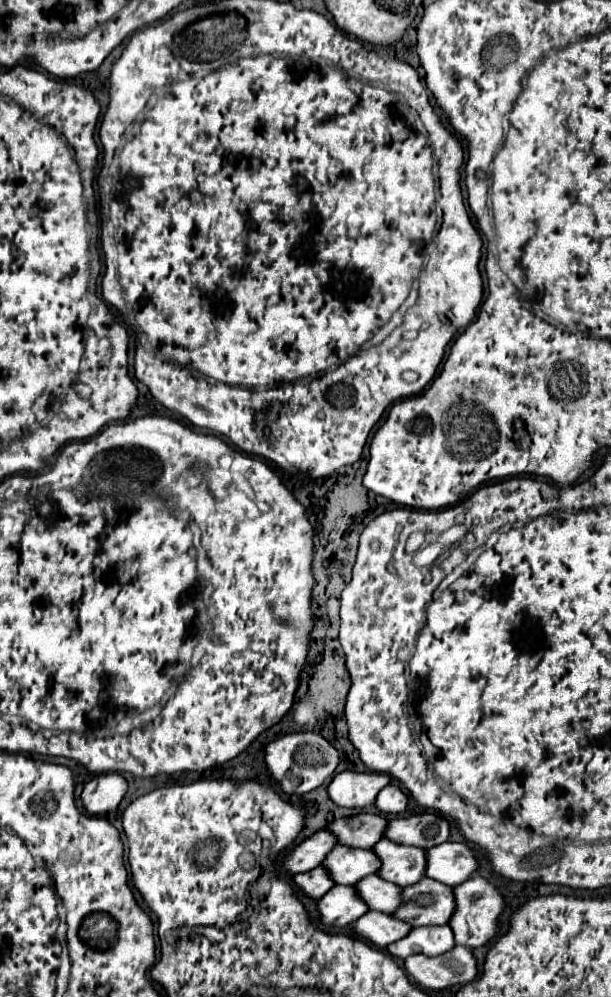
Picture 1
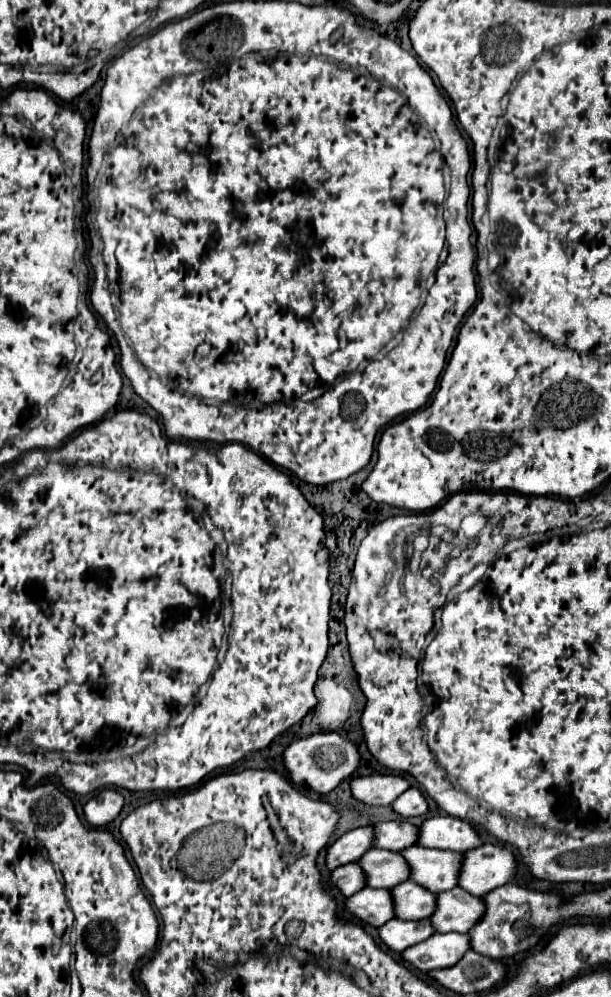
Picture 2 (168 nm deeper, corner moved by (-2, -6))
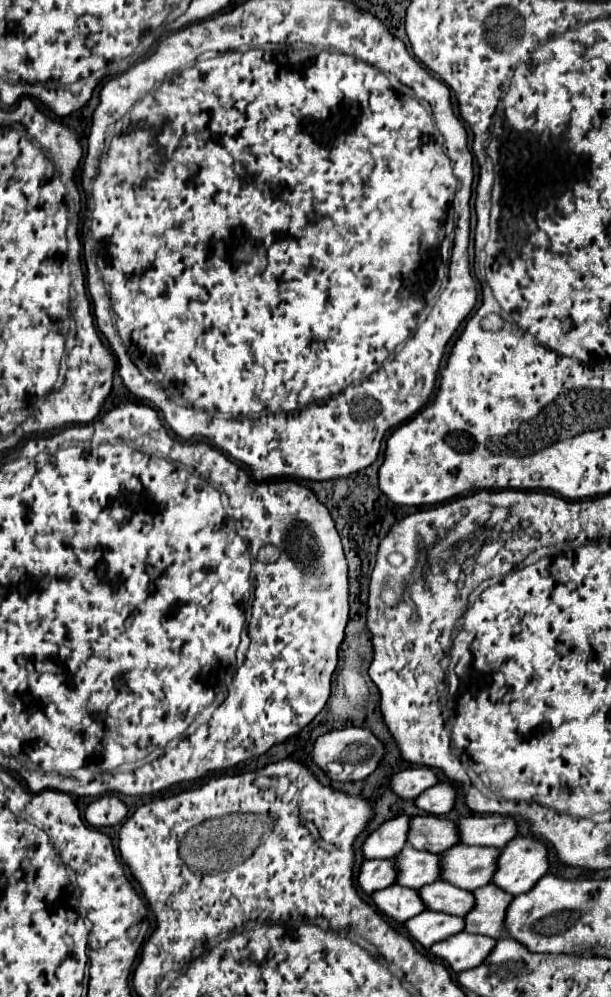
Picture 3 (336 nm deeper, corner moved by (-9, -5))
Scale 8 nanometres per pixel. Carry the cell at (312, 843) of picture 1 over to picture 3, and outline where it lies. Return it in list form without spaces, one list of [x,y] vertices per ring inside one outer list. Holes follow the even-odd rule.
[[[399,816],[383,822],[375,832],[371,832],[361,844],[361,854],[365,858],[393,858],[407,842],[409,816]]]

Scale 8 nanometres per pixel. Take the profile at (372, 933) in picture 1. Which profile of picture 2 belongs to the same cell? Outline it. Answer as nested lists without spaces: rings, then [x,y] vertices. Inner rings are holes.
[[[392,919],[386,925],[382,925],[380,929],[380,939],[392,949],[402,953],[404,949],[426,941],[430,935],[434,935],[436,931],[432,931],[432,923],[428,923],[428,919],[420,919],[420,921],[402,921],[402,919]]]

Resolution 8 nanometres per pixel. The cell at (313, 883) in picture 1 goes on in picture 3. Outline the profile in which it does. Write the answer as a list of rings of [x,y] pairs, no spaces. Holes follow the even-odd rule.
[[[363,860],[357,882],[359,888],[367,894],[387,888],[395,880],[395,864],[393,860]]]

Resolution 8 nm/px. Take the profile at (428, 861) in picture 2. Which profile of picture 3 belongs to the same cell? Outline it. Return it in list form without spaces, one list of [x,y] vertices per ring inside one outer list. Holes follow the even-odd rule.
[[[451,846],[439,854],[441,880],[463,890],[475,890],[489,884],[495,872],[495,858],[499,850],[477,846]]]

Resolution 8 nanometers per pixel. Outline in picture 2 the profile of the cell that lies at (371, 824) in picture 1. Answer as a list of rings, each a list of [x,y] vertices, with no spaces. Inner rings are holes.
[[[404,819],[378,823],[374,825],[374,831],[376,831],[374,847],[390,849],[390,851],[402,851],[404,847],[412,847],[416,845],[418,839],[418,827]]]

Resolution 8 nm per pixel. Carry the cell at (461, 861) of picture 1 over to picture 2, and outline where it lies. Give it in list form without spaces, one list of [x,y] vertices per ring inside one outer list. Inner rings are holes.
[[[484,843],[464,853],[464,865],[460,869],[460,887],[476,897],[484,897],[496,887],[512,883],[518,873],[516,855],[494,843]]]

